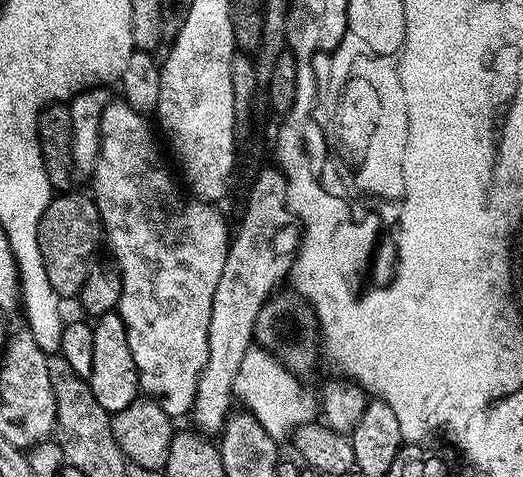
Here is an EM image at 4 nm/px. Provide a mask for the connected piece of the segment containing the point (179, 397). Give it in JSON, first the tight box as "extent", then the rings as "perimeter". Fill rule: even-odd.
{"extent":[91,100,231,418],"perimeter":[[[113,100],[110,101],[109,107],[103,112],[101,117],[101,151],[99,152],[99,160],[97,161],[97,167],[93,173],[91,179],[91,185],[93,185],[93,190],[91,189],[91,197],[94,202],[97,203],[97,211],[101,217],[101,225],[103,227],[103,238],[107,243],[109,242],[109,250],[113,253],[112,261],[115,263],[118,270],[121,272],[121,283],[123,284],[123,296],[119,300],[117,305],[117,310],[120,313],[123,324],[127,328],[127,344],[131,344],[131,356],[135,360],[135,368],[137,369],[137,380],[139,383],[139,390],[142,395],[154,398],[161,408],[172,418],[179,418],[179,416],[185,414],[188,415],[192,411],[193,402],[195,400],[195,392],[197,391],[197,381],[199,376],[203,372],[203,368],[207,364],[207,348],[209,347],[209,325],[211,324],[211,304],[215,300],[215,288],[219,285],[219,276],[223,276],[223,263],[227,261],[227,252],[229,251],[229,244],[231,241],[231,226],[225,223],[225,218],[216,210],[214,203],[209,200],[202,200],[196,196],[190,196],[188,193],[181,194],[182,187],[179,185],[177,187],[177,182],[173,179],[173,174],[169,171],[169,166],[165,163],[165,158],[161,155],[161,150],[157,147],[157,142],[153,139],[153,130],[148,126],[146,115],[139,113],[135,108],[131,108],[123,100]]]}

